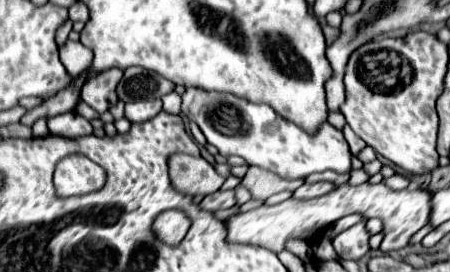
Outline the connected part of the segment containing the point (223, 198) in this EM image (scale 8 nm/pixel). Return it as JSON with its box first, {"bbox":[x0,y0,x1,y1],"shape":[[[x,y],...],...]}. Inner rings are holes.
{"bbox":[199,190,237,212],"shape":[[[217,190],[209,196],[203,198],[203,202],[199,204],[203,210],[209,210],[209,212],[217,212],[221,208],[231,208],[237,204],[237,198],[235,198],[235,190]]]}

